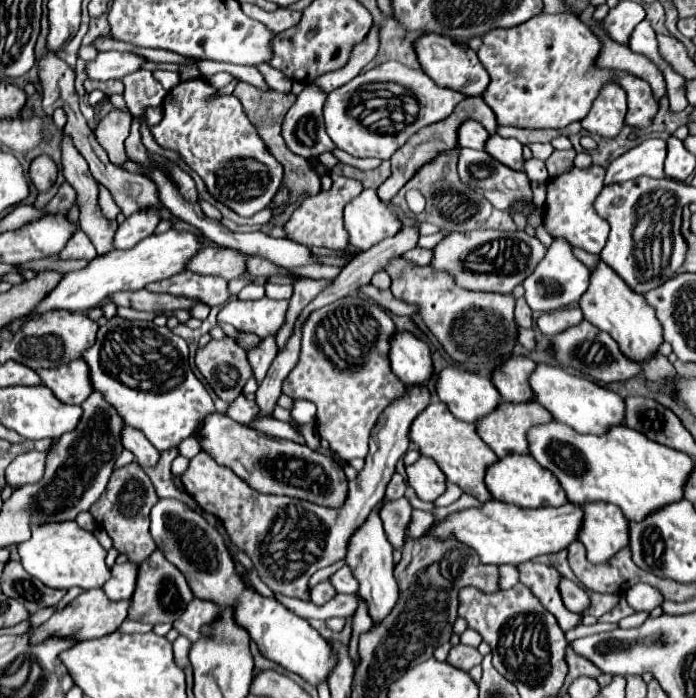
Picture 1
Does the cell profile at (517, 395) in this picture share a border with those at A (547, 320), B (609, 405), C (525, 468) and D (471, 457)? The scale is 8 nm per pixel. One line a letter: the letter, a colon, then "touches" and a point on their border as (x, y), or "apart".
A: apart
B: touches (527, 382)
C: apart
D: apart

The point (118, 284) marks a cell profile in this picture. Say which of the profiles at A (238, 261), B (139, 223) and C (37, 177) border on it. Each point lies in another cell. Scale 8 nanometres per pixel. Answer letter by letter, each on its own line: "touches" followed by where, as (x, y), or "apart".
A: touches (195, 256)
B: touches (136, 243)
C: apart

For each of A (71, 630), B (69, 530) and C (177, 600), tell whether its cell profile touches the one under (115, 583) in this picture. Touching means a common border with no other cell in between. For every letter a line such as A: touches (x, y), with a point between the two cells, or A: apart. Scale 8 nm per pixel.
A: touches (112, 599)
B: touches (108, 579)
C: touches (135, 582)

